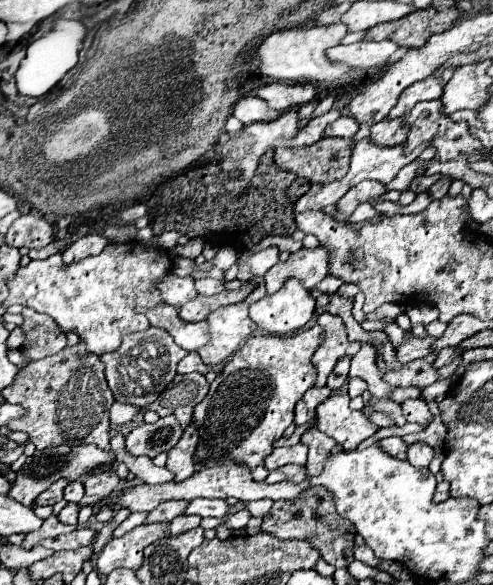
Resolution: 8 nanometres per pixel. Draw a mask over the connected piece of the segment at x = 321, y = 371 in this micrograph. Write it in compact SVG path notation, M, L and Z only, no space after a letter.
M320 315L318 325L326 331L326 341L316 349L312 355L312 365L316 367L316 385L314 387L326 387L326 379L332 373L334 365L342 357L354 357L358 353L360 343L350 343L346 337L346 329L340 317L334 315Z

